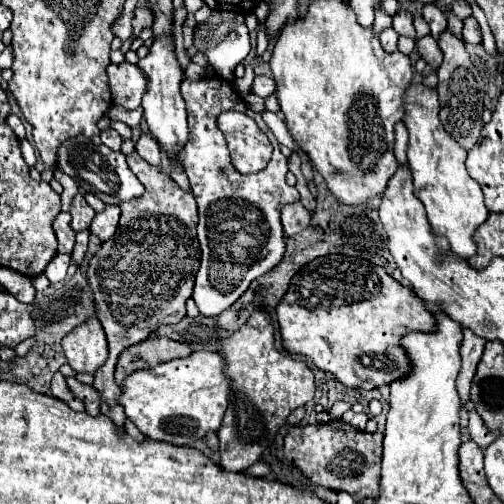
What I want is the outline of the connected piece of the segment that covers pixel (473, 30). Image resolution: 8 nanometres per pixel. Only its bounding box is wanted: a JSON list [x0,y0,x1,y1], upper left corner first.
[462,16,482,44]

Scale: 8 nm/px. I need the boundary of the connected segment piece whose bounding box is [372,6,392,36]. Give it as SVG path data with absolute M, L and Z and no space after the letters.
M376 6L376 20L374 20L374 26L372 26L372 32L376 34L376 36L380 36L386 28L390 28L392 26L392 18L390 16L386 16L382 10L380 10L380 6Z

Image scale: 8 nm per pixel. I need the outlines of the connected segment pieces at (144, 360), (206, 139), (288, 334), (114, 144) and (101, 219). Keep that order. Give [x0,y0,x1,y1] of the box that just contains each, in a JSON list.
[[116,336,190,386],[182,76,300,316],[276,254,434,390],[100,130,122,150],[90,206,120,242]]

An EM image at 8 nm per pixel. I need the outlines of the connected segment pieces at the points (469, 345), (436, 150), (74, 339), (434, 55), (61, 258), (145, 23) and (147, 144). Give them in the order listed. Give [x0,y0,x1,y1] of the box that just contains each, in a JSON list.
[[458,328,486,404],[404,84,488,260],[62,318,108,374],[416,36,442,70],[44,254,70,282],[132,8,154,34],[136,134,162,168]]

